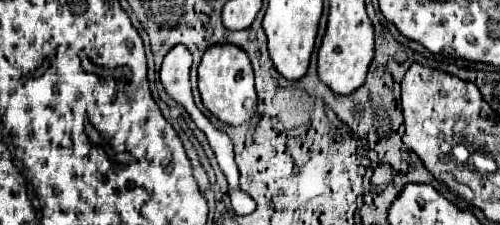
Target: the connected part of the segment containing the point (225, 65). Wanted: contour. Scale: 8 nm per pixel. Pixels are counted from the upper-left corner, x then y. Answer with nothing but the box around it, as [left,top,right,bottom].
[199,43,257,125]

